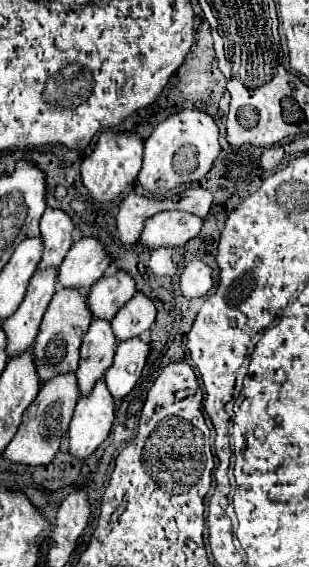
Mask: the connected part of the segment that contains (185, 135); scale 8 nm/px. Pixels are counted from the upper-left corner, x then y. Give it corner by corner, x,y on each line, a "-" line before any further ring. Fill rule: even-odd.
182,110
162,120
148,136
138,182
144,186
144,190
156,196
164,196
168,190
184,188
188,182
204,178
218,154
220,144
214,118
202,110

